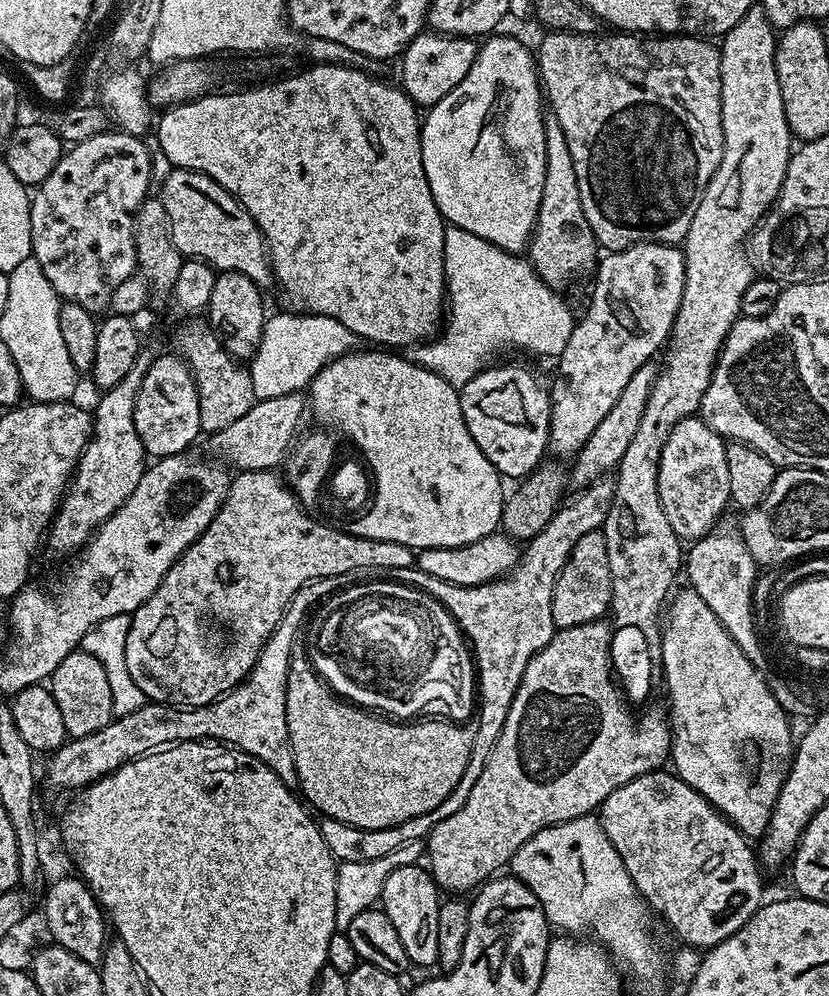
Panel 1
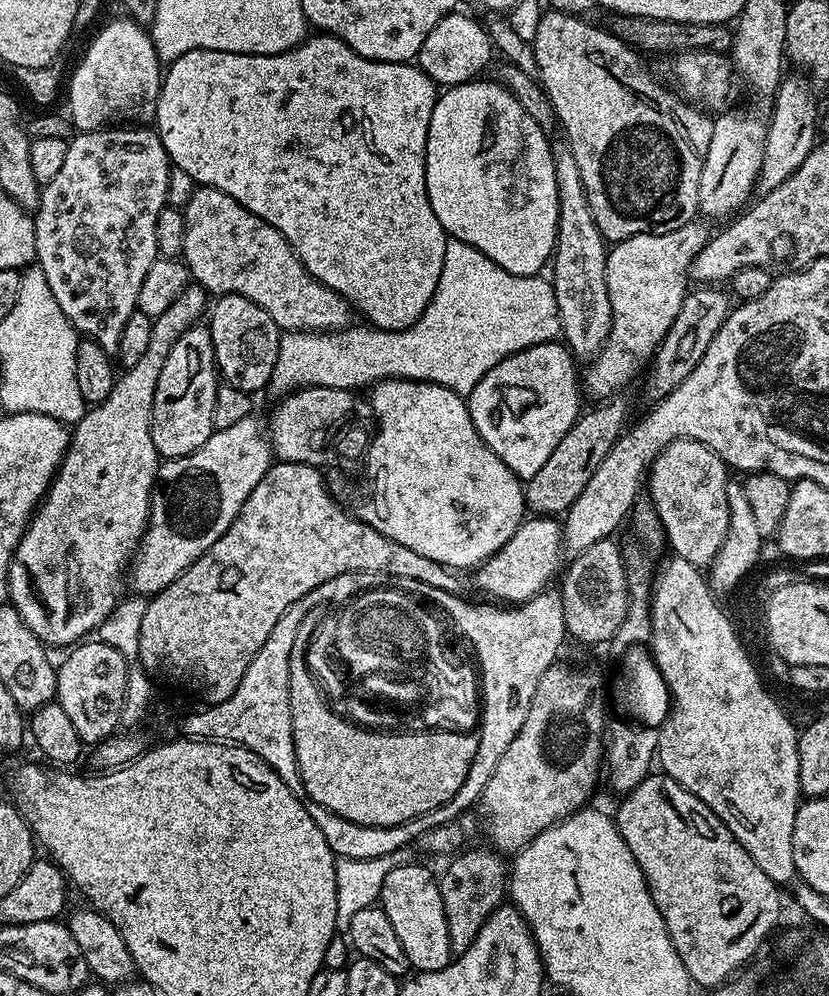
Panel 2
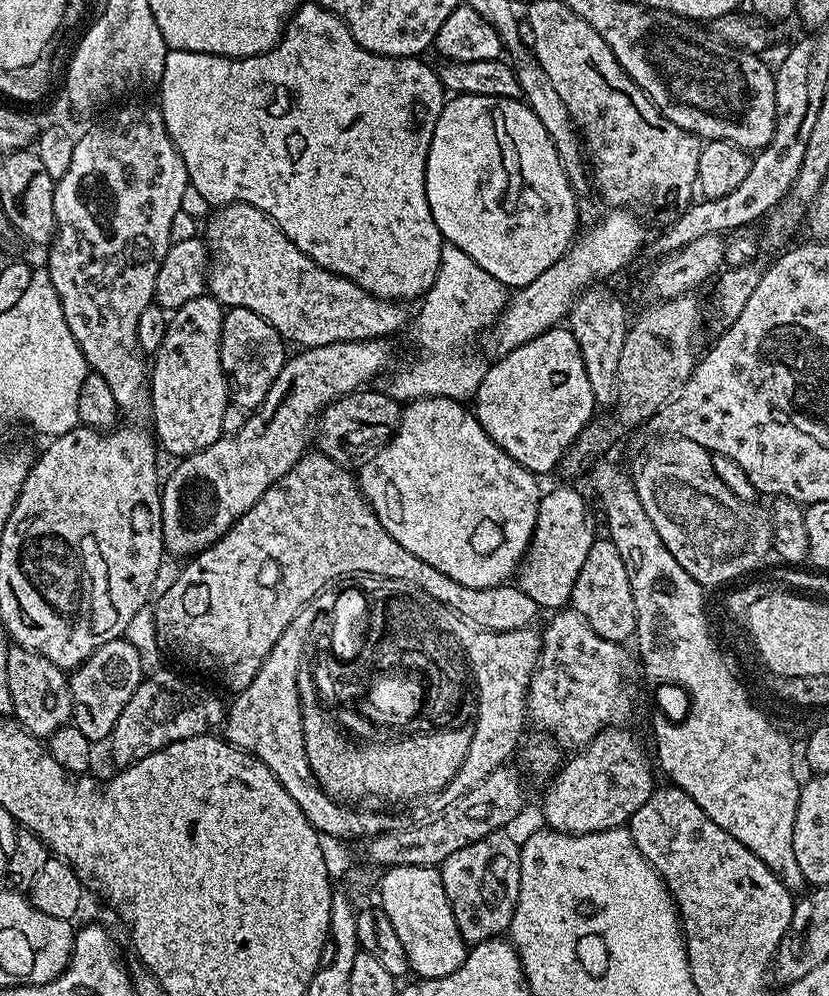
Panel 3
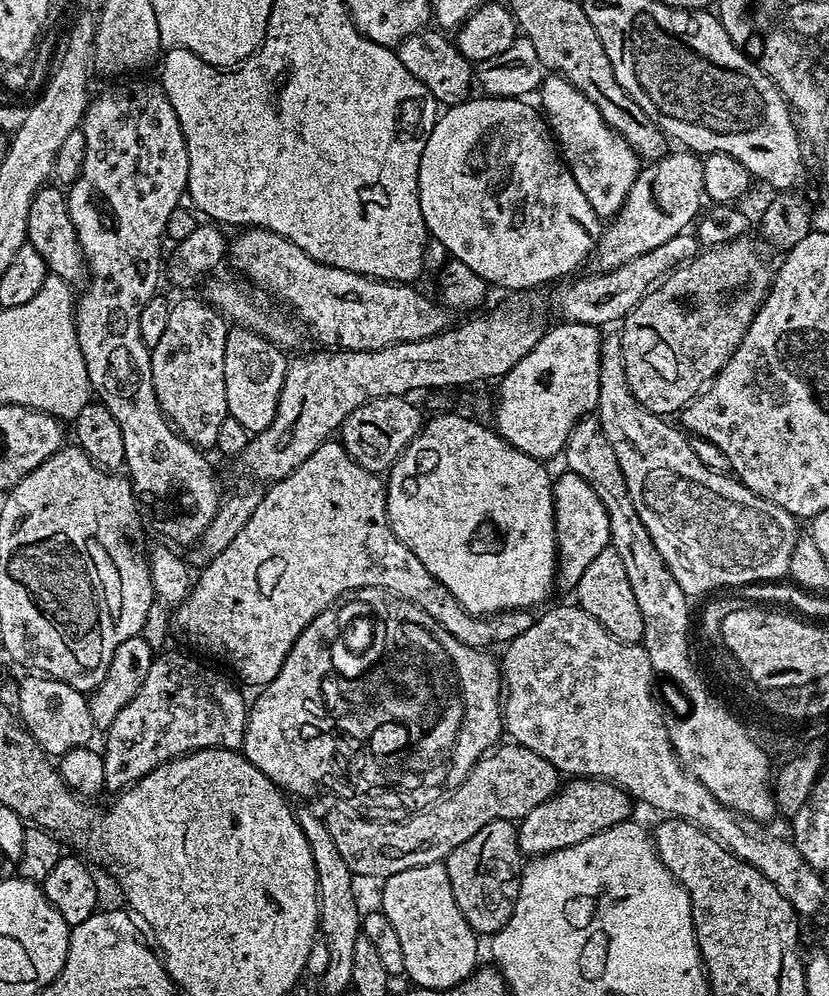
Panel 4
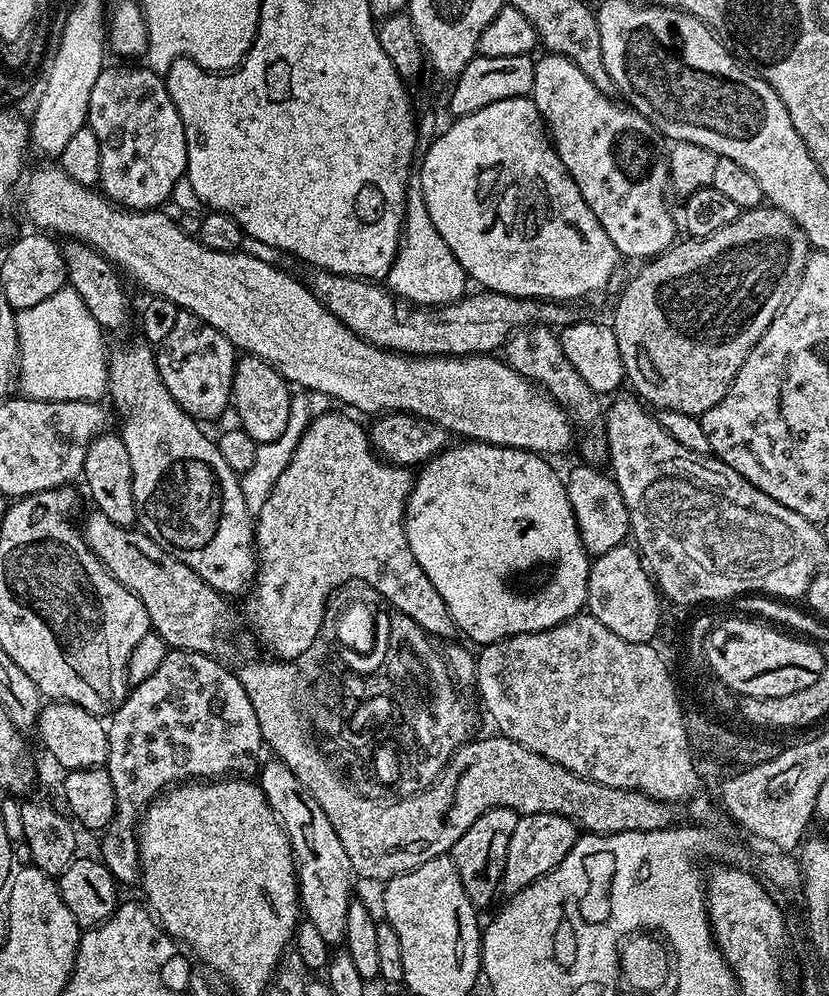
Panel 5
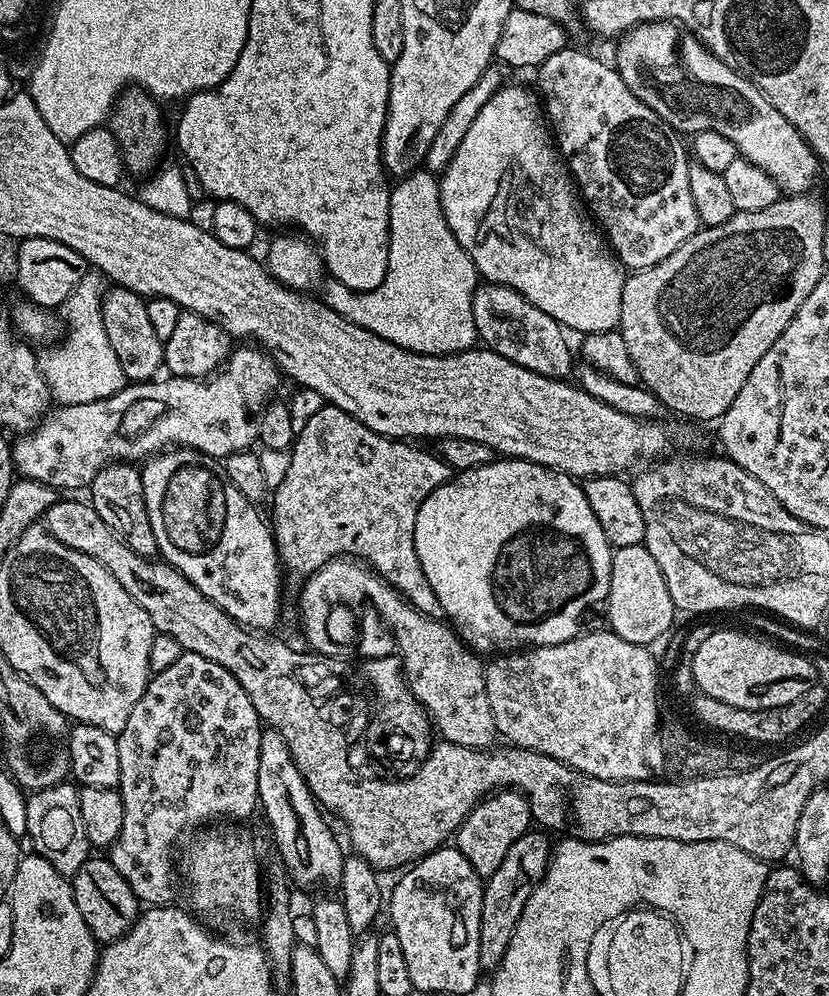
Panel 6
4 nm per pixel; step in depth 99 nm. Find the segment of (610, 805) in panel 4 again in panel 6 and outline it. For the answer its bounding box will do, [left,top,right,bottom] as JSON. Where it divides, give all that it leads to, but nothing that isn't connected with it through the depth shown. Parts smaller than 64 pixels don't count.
[478,830,553,973]

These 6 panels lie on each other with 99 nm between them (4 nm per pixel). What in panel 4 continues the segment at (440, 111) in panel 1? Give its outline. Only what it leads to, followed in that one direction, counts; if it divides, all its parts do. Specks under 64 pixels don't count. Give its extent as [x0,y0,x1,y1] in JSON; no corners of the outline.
[418,98,602,288]

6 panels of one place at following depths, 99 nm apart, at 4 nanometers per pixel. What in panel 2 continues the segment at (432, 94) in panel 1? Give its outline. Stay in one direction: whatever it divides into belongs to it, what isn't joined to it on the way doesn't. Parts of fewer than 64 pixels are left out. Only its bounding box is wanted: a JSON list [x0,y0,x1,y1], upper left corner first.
[415,10,494,86]

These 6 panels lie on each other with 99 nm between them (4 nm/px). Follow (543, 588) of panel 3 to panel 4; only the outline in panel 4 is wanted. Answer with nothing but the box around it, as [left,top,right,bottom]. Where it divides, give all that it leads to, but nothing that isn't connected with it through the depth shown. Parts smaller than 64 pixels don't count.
[552,470,610,593]

